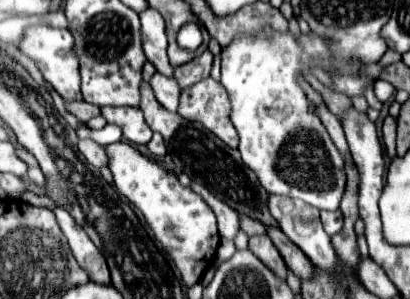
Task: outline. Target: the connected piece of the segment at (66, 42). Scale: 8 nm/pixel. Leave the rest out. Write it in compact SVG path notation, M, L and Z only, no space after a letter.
M33 26L27 30L25 38L19 44L19 50L27 54L29 58L35 60L37 68L45 76L45 80L55 88L55 92L65 100L65 102L79 102L83 100L81 96L81 76L79 76L79 62L75 58L73 50L73 36L69 34L67 28L49 28L49 26Z

